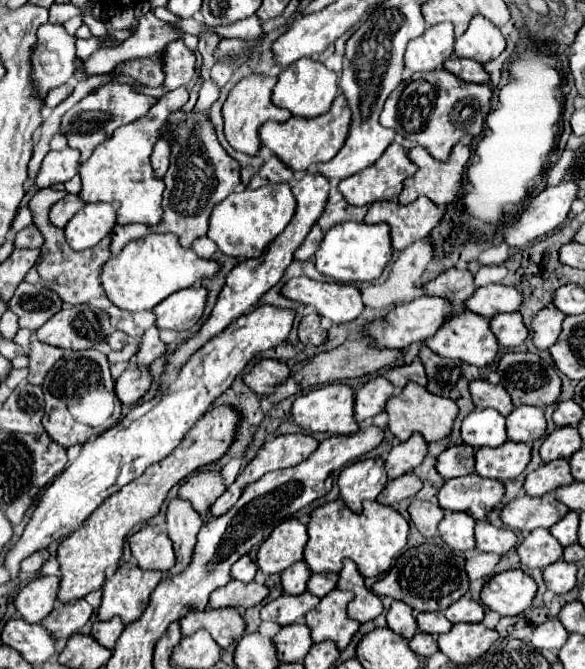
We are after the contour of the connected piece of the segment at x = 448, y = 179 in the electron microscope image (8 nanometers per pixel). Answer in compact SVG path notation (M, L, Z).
M456 143L452 147L452 153L450 153L450 159L448 161L436 161L424 147L416 145L408 151L408 157L410 161L418 167L418 171L404 179L404 189L400 193L400 203L402 205L408 205L412 203L414 199L418 199L420 195L428 197L432 203L436 205L448 205L450 201L454 201L454 197L458 195L460 187L462 187L462 175L466 171L466 165L468 165L468 159L470 159L470 147L468 145L462 145L462 143Z

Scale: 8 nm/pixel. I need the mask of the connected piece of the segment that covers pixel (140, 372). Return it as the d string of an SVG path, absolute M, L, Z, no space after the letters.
M146 367L126 369L116 379L116 395L124 405L134 405L152 385L152 375Z

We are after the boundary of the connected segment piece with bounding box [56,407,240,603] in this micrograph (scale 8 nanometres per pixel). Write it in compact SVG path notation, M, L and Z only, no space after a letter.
M216 407L198 419L198 423L186 433L182 443L162 461L150 465L138 479L130 481L122 491L116 491L74 531L68 535L60 547L58 547L58 561L60 561L60 571L62 571L62 581L60 581L60 591L58 591L58 601L60 603L70 603L84 599L90 591L96 591L102 587L106 581L106 571L108 567L114 569L122 557L122 541L128 535L128 531L138 525L148 521L150 517L158 515L160 505L164 503L168 491L180 483L184 477L192 475L200 467L214 463L220 459L230 443L234 441L236 433L236 423L240 421L238 413L232 407Z

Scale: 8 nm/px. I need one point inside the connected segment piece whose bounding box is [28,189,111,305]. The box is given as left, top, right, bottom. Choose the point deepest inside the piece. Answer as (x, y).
(75, 276)

